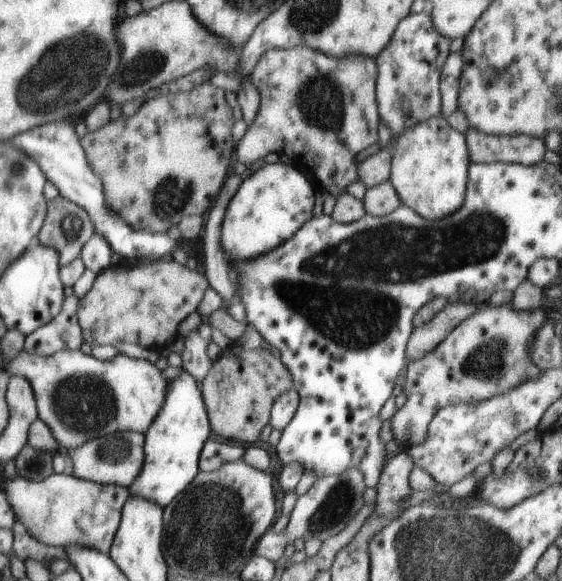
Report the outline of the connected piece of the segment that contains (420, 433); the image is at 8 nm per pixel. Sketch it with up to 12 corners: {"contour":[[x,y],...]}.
{"contour":[[542,309],[476,311],[408,365],[404,451],[446,405],[536,379]]}

